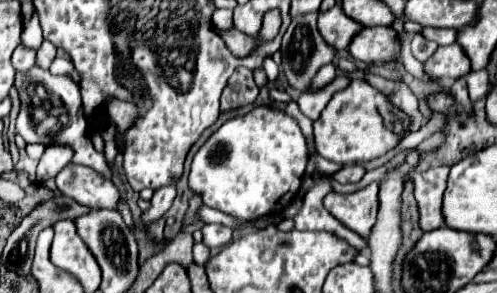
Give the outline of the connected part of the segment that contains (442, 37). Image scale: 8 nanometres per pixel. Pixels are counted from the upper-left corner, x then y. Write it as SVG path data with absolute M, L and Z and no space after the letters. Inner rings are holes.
M424 28L422 34L424 34L426 40L432 40L432 42L436 42L436 44L440 44L440 46L444 46L444 44L454 44L454 42L456 42L456 36L458 36L456 30L446 30L446 28L444 28L444 30Z

